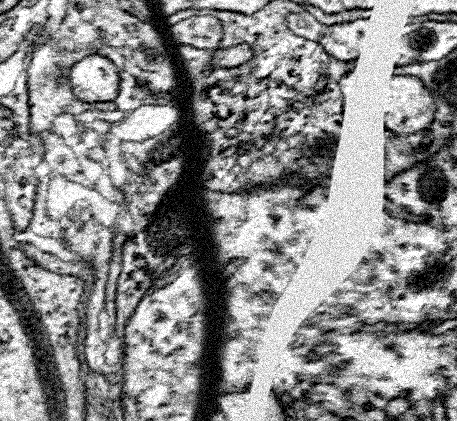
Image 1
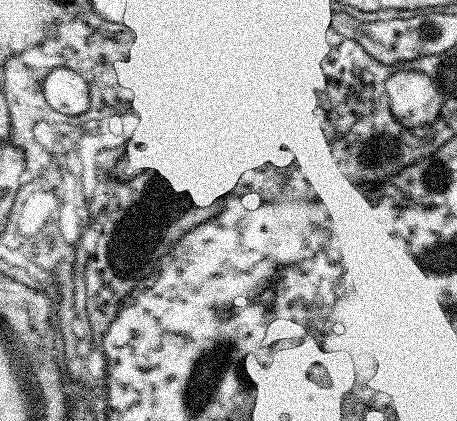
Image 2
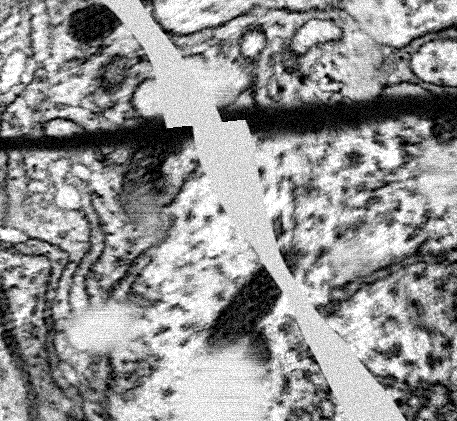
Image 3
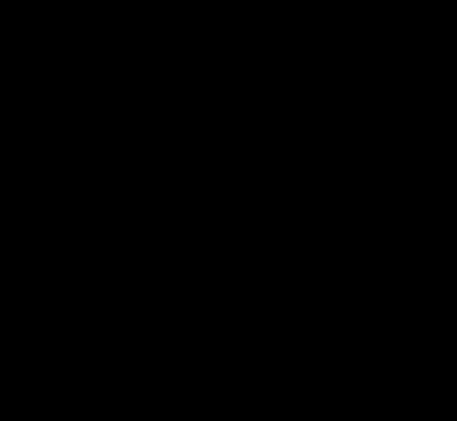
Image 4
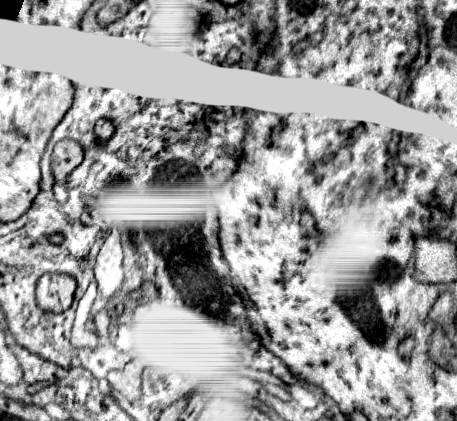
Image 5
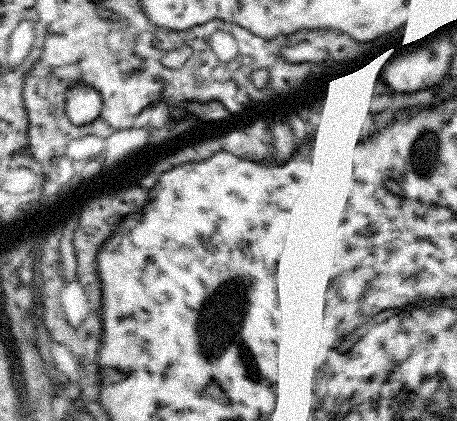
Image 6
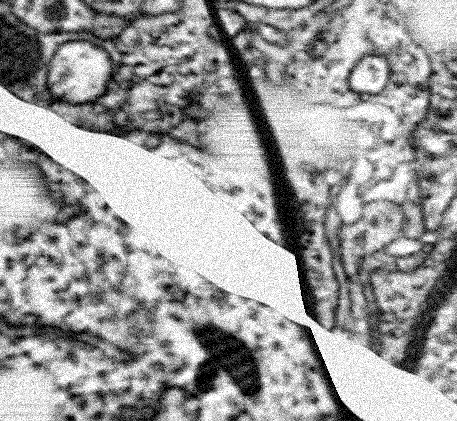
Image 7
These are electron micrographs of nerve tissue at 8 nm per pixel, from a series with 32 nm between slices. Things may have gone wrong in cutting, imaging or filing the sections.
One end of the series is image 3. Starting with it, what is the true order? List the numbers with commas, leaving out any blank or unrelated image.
3, 6, 7, 5, 1, 2

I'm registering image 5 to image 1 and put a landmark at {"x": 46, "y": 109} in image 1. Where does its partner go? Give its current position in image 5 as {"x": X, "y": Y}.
{"x": 57, "y": 348}

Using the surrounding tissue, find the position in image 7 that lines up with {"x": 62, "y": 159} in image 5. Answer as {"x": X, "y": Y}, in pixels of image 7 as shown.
{"x": 229, "y": 19}

